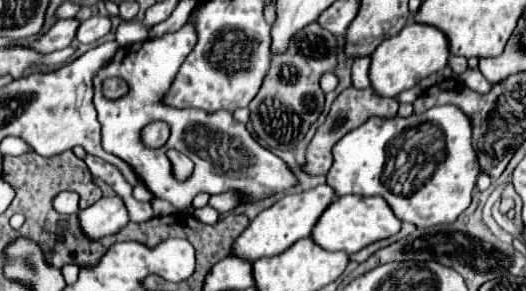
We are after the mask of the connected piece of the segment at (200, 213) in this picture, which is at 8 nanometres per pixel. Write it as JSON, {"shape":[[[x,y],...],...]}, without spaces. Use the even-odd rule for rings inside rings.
{"shape":[[[209,205],[203,207],[203,209],[195,209],[193,217],[197,217],[201,223],[207,223],[207,225],[215,225],[219,221],[219,213]]]}

